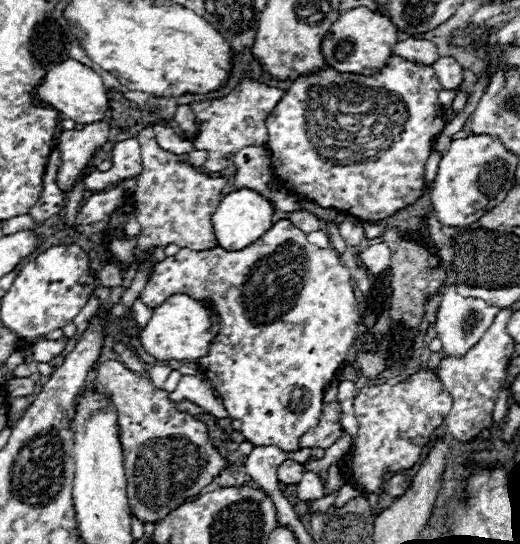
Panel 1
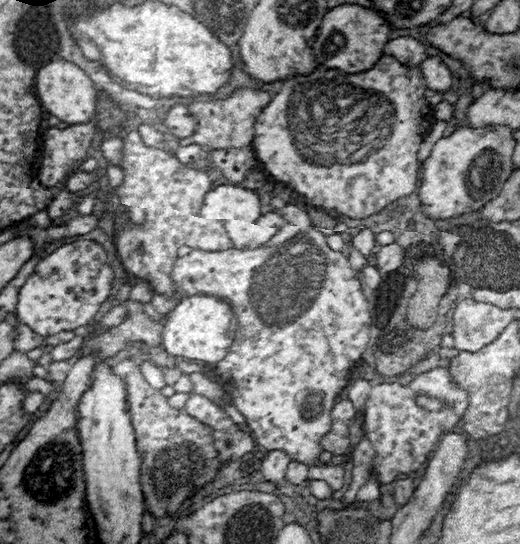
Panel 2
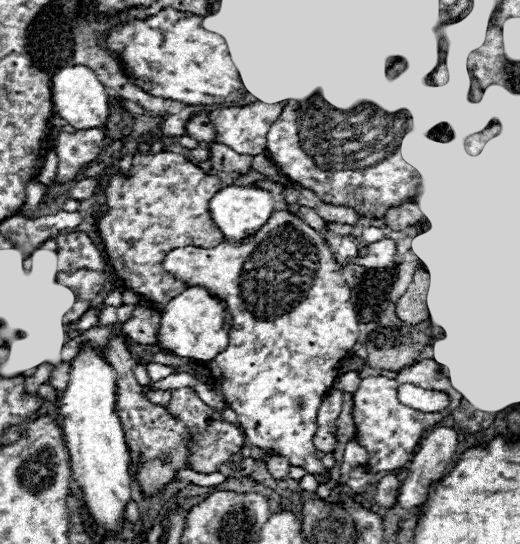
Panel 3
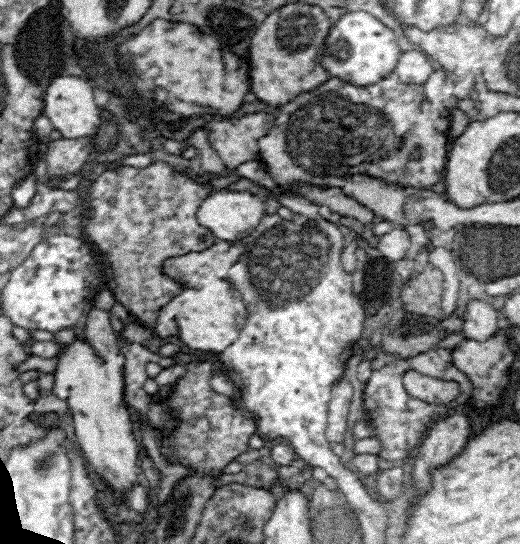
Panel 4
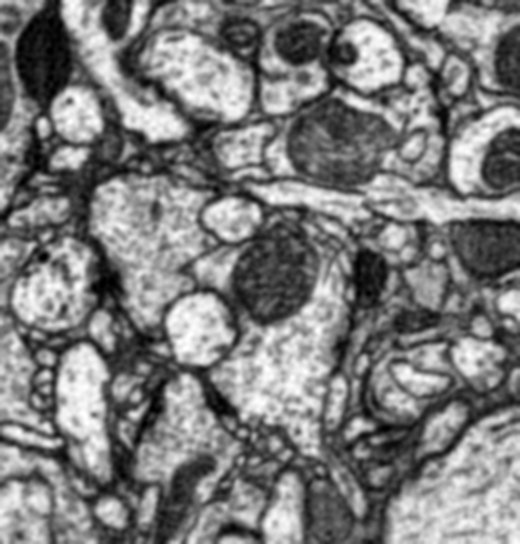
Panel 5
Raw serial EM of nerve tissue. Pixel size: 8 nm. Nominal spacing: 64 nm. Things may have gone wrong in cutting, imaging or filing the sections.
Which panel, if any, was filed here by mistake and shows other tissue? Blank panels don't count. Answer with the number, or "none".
none

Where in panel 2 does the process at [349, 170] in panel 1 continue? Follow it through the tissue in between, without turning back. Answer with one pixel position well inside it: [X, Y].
[349, 142]

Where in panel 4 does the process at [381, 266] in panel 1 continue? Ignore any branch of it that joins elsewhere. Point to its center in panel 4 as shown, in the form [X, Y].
[395, 247]

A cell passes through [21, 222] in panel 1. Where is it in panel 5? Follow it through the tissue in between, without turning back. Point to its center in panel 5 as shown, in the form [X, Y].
[34, 182]

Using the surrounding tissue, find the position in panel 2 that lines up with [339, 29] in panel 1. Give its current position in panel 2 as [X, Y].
[327, 26]

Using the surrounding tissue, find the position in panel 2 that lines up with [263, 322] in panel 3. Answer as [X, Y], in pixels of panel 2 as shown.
[275, 325]

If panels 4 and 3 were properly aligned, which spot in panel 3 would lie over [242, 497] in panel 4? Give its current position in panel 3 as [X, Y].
[233, 504]

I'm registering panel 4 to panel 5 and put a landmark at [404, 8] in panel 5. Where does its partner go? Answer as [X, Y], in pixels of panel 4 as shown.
[400, 3]

